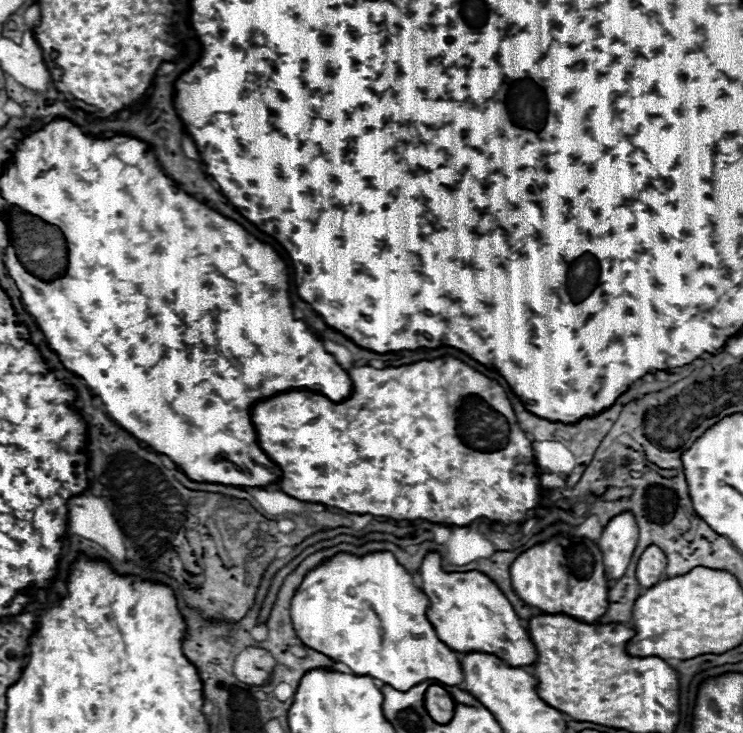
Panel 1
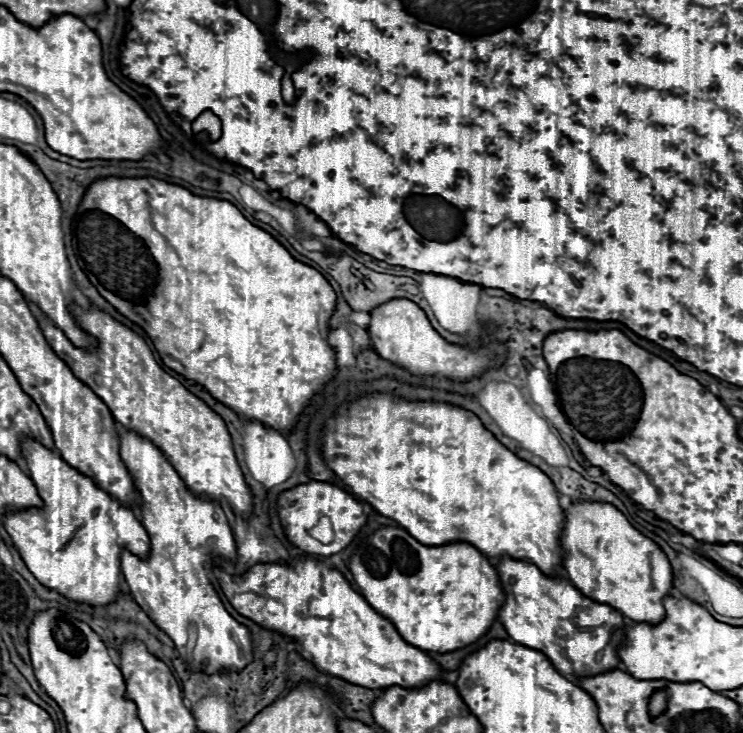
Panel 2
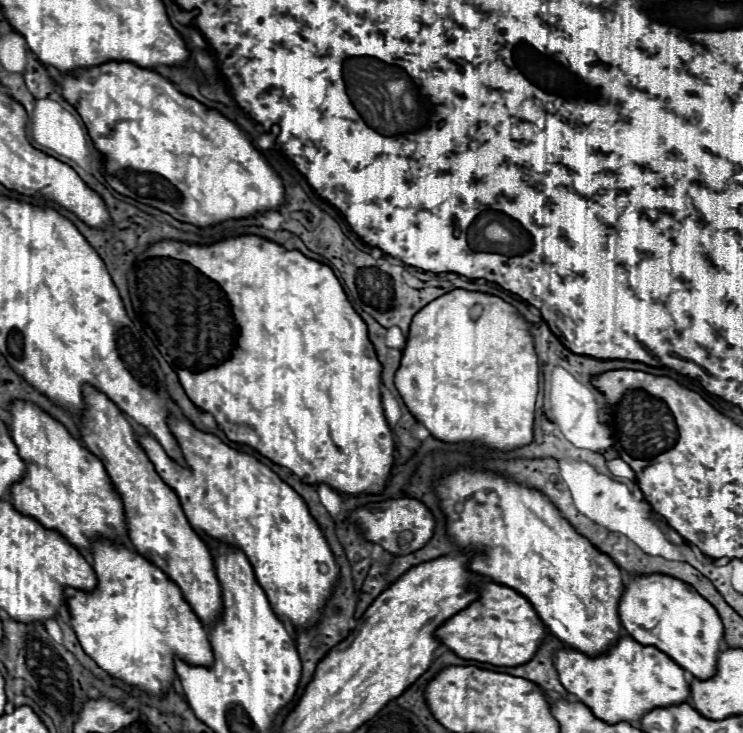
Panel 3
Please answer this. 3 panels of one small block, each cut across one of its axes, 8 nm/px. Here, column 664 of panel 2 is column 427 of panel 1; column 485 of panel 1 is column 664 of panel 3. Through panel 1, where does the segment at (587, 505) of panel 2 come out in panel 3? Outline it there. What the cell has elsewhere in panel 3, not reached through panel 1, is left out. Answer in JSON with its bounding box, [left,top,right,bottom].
[618,576,724,680]

